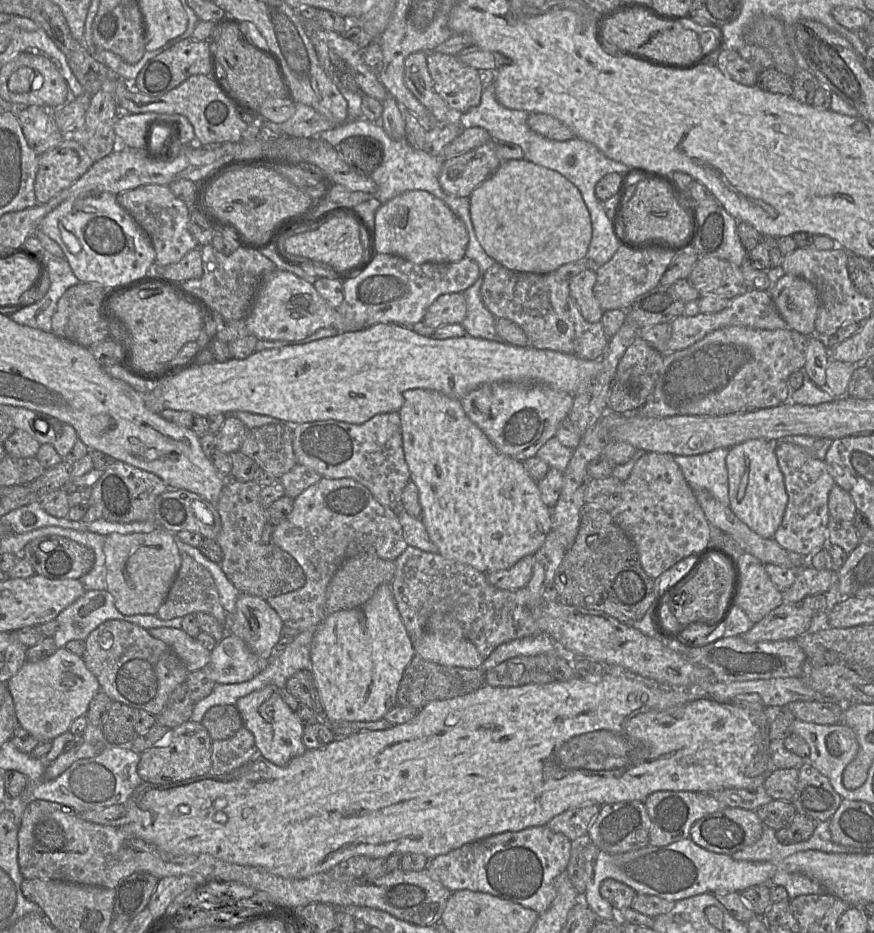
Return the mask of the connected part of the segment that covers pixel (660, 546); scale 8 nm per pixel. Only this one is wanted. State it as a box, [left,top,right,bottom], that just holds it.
[610,453,711,579]

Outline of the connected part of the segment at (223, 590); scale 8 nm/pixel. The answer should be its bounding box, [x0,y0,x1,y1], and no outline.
[174,535,241,615]

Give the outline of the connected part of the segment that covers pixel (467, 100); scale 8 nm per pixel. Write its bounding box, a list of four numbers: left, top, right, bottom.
[427,52,484,114]

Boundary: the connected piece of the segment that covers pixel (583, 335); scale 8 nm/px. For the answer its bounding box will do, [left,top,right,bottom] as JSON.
[481,262,609,360]

